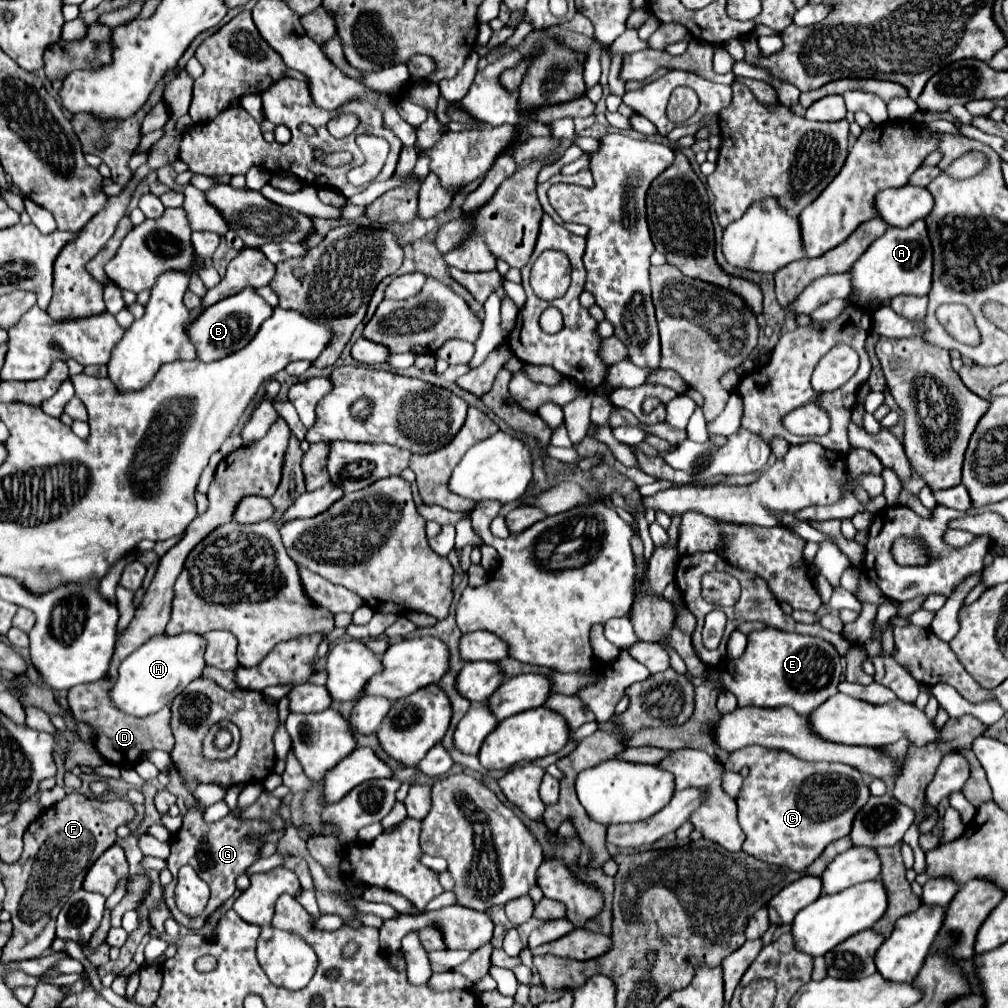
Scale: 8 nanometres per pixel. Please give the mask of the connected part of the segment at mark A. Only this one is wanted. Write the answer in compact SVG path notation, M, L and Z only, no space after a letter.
M918 219L908 227L890 227L876 239L852 267L852 289L860 303L888 303L896 295L928 295L932 287L932 243L926 221Z

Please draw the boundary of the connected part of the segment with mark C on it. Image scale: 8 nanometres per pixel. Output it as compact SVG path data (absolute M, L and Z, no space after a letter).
M760 745L742 747L730 755L726 765L750 769L736 797L738 821L746 833L742 851L796 873L804 873L828 843L850 833L856 813L870 797L870 789L860 771L844 763L808 763L782 749L766 749Z

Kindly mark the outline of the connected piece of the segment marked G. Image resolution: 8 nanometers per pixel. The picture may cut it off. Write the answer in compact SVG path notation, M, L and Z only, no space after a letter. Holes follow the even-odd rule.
M192 807L188 809L188 813L184 815L184 823L182 827L172 835L172 855L168 857L168 869L174 873L174 881L170 885L164 887L164 899L166 905L172 913L172 917L188 927L188 929L200 929L208 915L218 909L228 897L234 895L236 891L236 879L246 873L246 869L260 859L260 849L264 845L264 835L272 833L274 825L266 819L246 819L238 813L228 813L224 819L216 821L216 823L206 823L204 821L204 811L202 807ZM182 865L190 865L194 867L194 871L198 873L198 877L202 881L206 881L206 885L210 887L210 899L208 905L204 907L204 911L198 917L188 917L184 915L176 905L174 905L174 885L176 885L176 877L178 877L178 869Z

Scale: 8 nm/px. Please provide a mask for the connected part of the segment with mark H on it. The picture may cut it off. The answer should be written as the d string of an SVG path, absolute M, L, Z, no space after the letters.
M198 633L152 637L122 661L118 681L110 691L112 701L116 703L116 707L134 717L144 717L160 711L160 707L170 703L178 693L188 687L188 683L202 675L206 667L206 645L206 639Z

